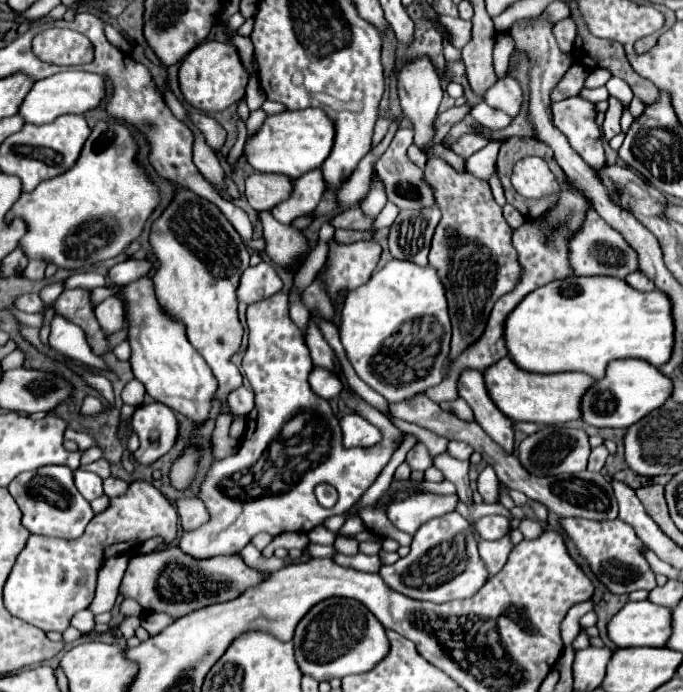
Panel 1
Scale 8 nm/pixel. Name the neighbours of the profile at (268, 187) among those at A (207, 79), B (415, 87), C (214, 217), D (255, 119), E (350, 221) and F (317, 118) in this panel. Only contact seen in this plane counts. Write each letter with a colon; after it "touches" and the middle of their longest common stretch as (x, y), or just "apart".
A: apart
B: apart
C: apart
D: apart
E: apart
F: touches (275, 173)

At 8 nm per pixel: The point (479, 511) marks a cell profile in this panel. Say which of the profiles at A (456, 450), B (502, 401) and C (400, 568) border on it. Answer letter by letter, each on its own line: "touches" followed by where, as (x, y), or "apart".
A: apart
B: apart
C: touches (463, 516)

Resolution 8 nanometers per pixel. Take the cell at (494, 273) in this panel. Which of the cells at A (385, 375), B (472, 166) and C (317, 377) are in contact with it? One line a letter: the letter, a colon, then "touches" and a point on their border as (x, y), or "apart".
A: touches (447, 307)
B: touches (475, 175)
C: apart

